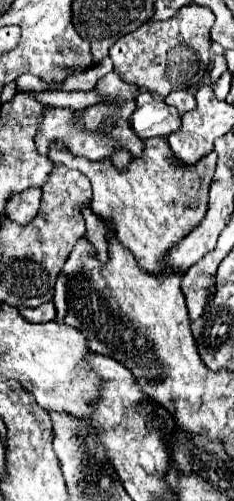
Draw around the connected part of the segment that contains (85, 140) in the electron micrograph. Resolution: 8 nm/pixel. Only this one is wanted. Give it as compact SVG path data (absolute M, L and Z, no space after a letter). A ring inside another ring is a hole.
M125 101L117 111L113 107L105 107L105 105L93 105L93 107L87 107L85 109L85 117L83 117L83 127L77 127L71 123L71 109L61 109L61 107L51 107L45 111L45 119L41 123L41 129L35 137L35 143L37 143L37 151L41 155L47 157L51 145L55 143L61 143L65 147L65 151L73 153L73 155L81 155L81 157L87 157L91 161L101 161L101 159L107 159L111 155L111 151L121 145L121 147L127 147L135 157L141 155L143 151L143 141L139 137L135 137L135 133L129 129L129 115L133 113L135 109L135 101ZM107 115L113 115L113 131L107 133L107 135L101 135L97 133L97 125L107 119Z

